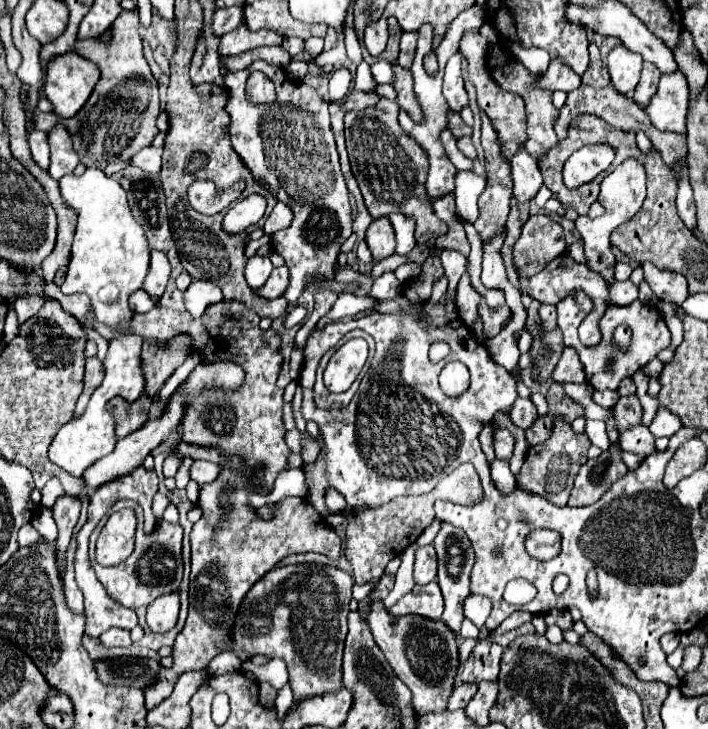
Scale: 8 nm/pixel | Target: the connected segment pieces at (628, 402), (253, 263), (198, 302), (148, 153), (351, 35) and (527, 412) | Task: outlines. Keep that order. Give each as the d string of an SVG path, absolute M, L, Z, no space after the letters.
M636 394L622 396L612 409L618 430L630 430L642 422L642 406Z
M252 256L248 260L248 266L246 266L246 282L258 290L264 286L264 282L268 280L270 272L272 272L272 262L270 258L262 258L262 256Z
M194 280L188 286L188 290L184 292L186 310L194 318L202 318L210 304L216 304L216 302L222 302L222 300L224 300L224 296L220 294L220 288L212 282L206 282L206 280Z
M148 146L144 150L140 150L134 158L132 158L132 164L134 166L140 166L144 172L148 174L156 174L160 172L160 156L162 156L162 148L156 148L156 146Z
M346 28L346 52L348 52L348 58L354 62L354 64L360 64L362 62L362 50L360 50L360 42L358 42L358 36L352 28Z
M522 398L522 418L512 418L512 422L526 430L526 428L530 428L536 422L536 418L538 418L536 408L530 408L530 400Z

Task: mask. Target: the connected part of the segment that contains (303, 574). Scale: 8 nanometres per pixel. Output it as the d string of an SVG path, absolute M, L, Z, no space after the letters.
M296 564L296 566L282 566L282 568L274 568L268 572L268 578L266 578L266 584L264 580L260 578L252 590L246 594L244 602L240 604L240 610L238 610L238 616L236 616L236 626L234 626L234 646L232 650L240 656L240 660L248 660L250 656L254 654L264 654L268 658L280 658L286 662L288 666L288 674L290 674L290 688L294 692L294 702L298 702L300 698L312 698L312 694L330 694L332 690L340 690L342 684L342 652L344 652L344 638L346 638L346 614L350 612L348 608L348 602L352 598L352 576L348 572L342 572L338 568L332 568L332 566L318 566L318 564Z

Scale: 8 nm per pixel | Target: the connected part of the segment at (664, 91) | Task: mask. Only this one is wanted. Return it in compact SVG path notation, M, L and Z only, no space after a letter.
M664 74L658 89L644 112L650 116L654 128L662 132L684 134L688 110L688 80L684 74Z

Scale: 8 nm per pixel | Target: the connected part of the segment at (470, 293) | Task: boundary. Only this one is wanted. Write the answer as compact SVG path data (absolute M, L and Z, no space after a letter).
M464 272L464 276L462 276L462 280L460 280L460 284L458 284L458 316L462 318L462 322L466 324L466 326L470 326L474 320L476 320L476 316L478 316L478 312L476 312L476 306L478 306L478 302L480 302L480 298L478 298L480 294L470 286L470 280L468 280L468 274Z

